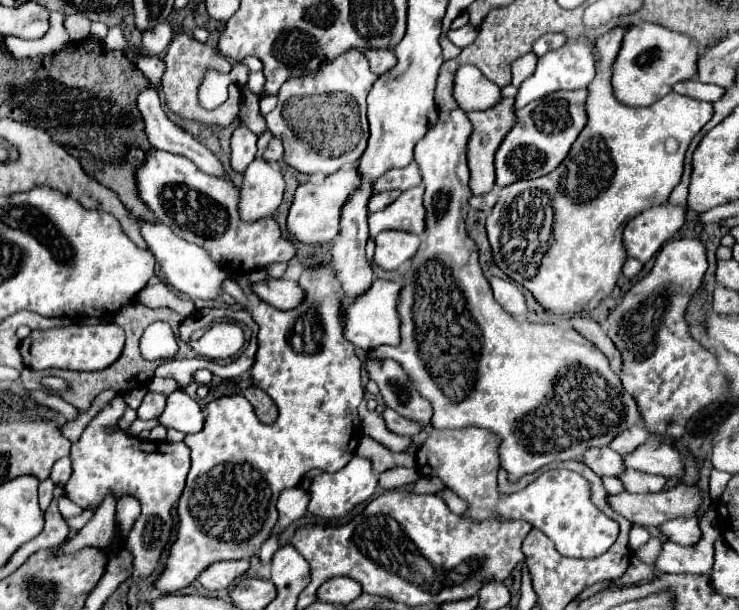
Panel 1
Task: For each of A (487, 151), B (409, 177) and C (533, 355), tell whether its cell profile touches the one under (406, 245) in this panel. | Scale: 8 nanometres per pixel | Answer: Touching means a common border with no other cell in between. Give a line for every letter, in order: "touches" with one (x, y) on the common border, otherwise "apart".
A: apart
B: apart
C: touches (417, 251)

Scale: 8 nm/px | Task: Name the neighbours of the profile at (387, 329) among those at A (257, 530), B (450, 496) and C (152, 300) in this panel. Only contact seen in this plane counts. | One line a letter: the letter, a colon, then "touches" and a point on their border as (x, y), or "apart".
A: touches (342, 332)
B: apart
C: apart

